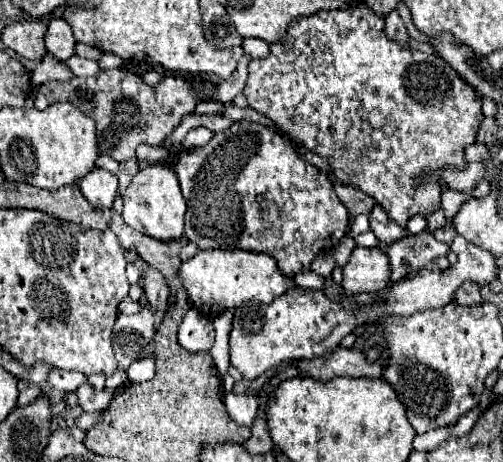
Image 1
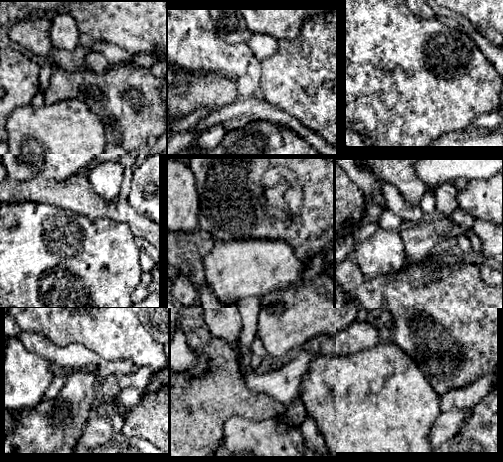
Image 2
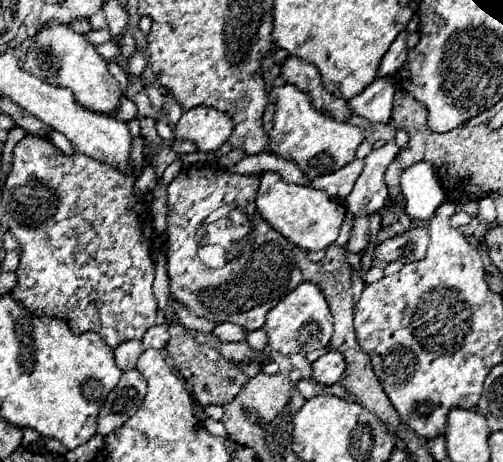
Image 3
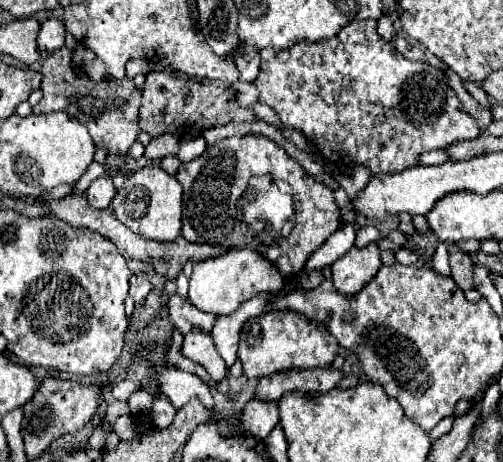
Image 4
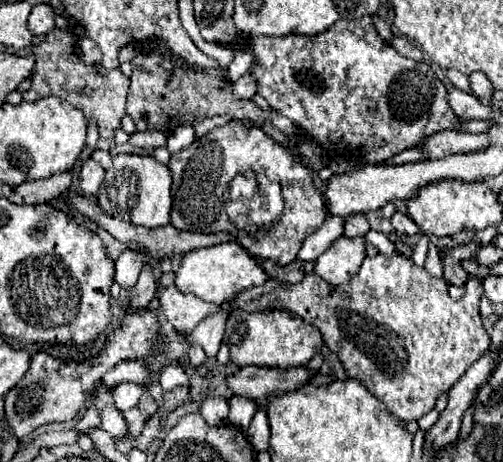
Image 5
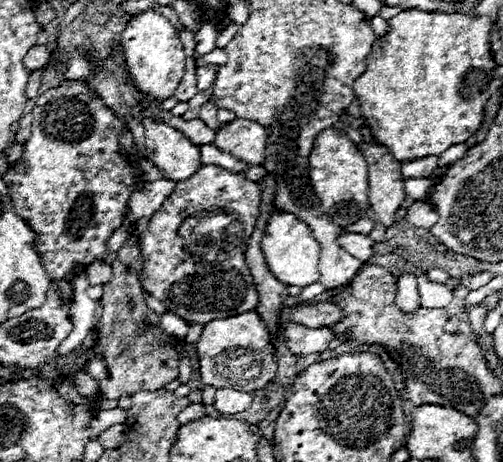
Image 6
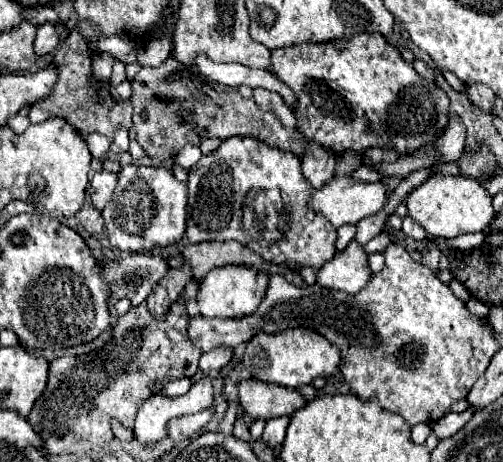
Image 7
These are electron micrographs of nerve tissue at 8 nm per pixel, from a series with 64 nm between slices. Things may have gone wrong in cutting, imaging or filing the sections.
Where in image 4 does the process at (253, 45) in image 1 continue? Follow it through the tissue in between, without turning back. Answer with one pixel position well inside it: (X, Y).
(248, 60)

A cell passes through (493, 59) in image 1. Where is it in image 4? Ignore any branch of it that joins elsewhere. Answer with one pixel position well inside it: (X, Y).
(496, 87)

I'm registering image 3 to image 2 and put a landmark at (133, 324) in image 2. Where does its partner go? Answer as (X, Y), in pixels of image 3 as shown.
(434, 259)

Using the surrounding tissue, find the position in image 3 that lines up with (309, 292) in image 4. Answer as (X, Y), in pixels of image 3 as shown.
(256, 147)

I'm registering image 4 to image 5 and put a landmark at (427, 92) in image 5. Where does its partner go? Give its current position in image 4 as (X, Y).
(436, 99)

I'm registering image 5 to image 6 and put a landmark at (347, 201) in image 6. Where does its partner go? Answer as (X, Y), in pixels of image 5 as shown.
(248, 343)

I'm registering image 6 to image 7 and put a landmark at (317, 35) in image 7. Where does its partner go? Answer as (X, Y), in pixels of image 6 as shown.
(25, 235)

